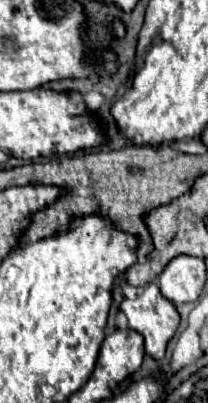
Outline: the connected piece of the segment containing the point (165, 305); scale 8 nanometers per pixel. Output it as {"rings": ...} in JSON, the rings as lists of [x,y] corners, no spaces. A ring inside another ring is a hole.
{"rings":[[[149,283],[137,299],[123,299],[121,311],[129,319],[129,329],[143,335],[145,353],[157,361],[163,359],[169,339],[179,327],[179,313],[175,305],[161,295],[159,285]]]}

